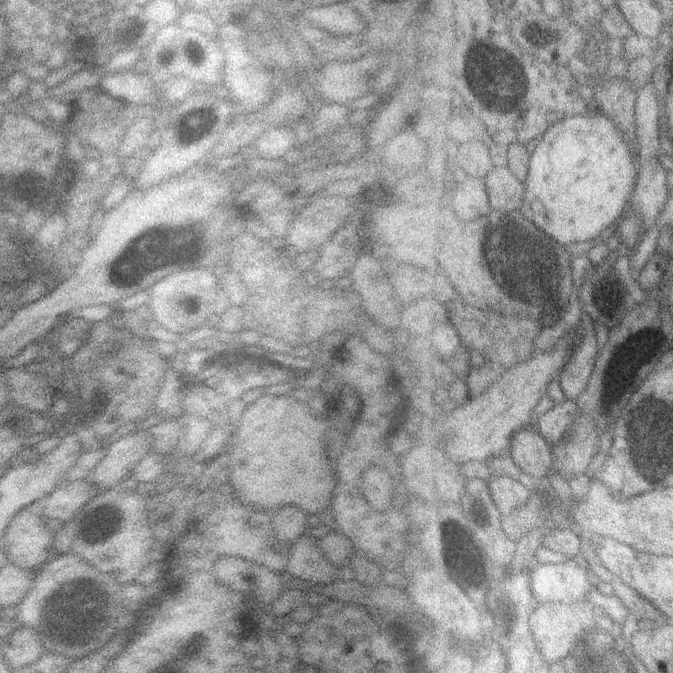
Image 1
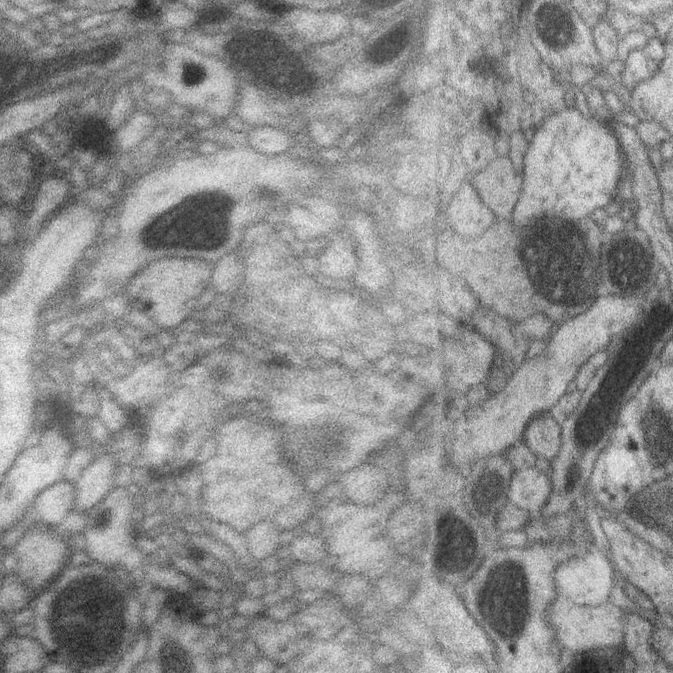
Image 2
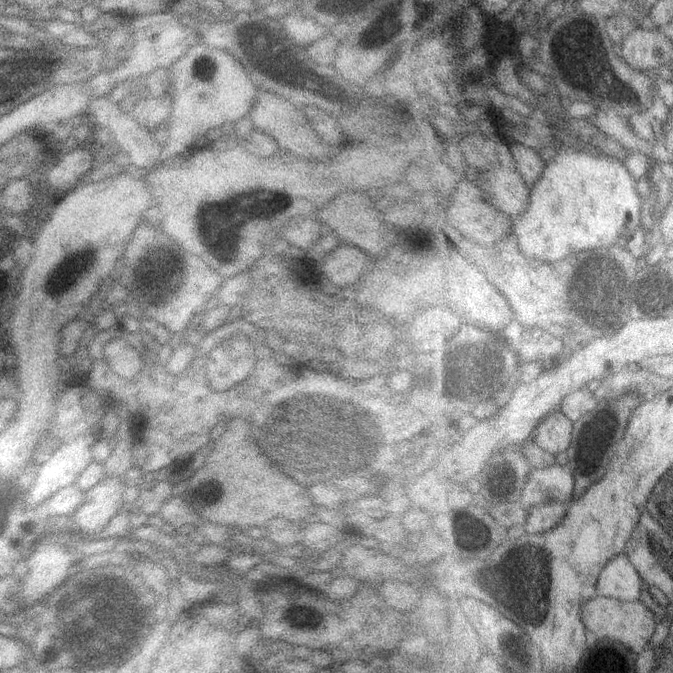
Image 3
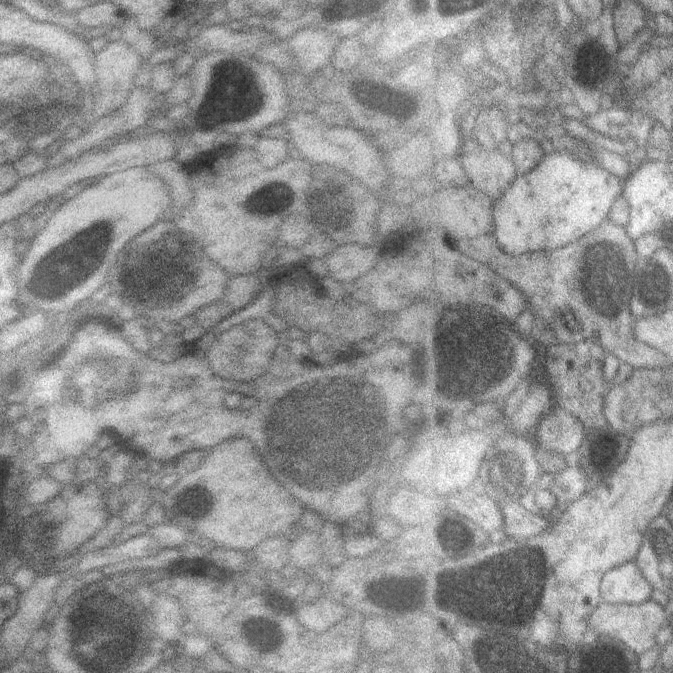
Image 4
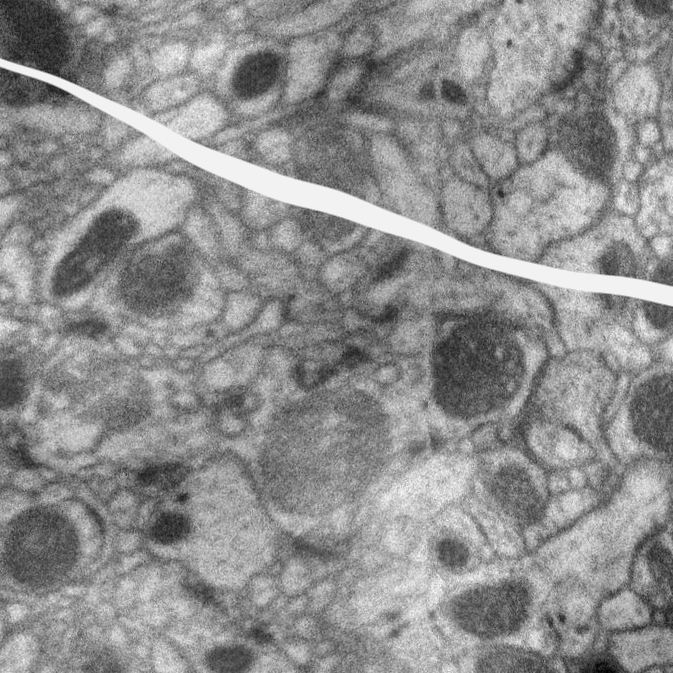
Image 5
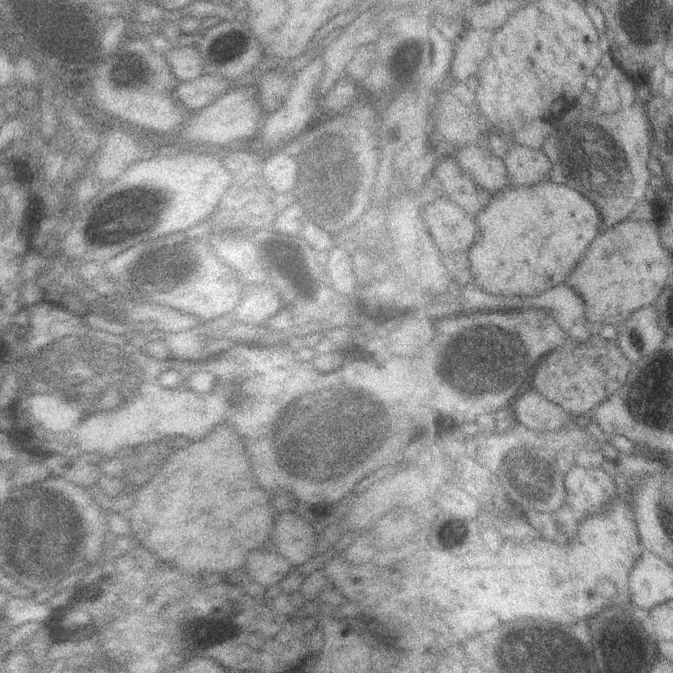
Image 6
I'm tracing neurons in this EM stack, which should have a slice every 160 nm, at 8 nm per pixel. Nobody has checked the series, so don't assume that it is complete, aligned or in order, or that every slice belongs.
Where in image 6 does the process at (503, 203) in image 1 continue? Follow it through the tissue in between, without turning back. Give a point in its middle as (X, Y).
(481, 164)

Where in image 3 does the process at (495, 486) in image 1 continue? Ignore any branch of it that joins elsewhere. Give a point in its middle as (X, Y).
(546, 485)

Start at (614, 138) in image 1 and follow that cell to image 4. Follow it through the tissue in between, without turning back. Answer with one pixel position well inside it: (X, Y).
(562, 200)

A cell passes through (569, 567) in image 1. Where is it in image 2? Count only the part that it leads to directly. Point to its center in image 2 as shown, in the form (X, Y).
(588, 580)

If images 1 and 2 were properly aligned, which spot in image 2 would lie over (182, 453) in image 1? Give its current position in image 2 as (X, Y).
(165, 462)

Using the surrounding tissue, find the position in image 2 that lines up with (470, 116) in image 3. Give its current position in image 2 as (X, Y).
(484, 102)

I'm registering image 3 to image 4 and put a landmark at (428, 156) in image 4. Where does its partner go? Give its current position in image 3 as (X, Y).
(422, 165)

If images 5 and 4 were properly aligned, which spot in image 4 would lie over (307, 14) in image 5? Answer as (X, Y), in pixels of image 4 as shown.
(302, 28)

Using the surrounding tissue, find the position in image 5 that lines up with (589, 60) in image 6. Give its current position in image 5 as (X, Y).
(601, 42)

